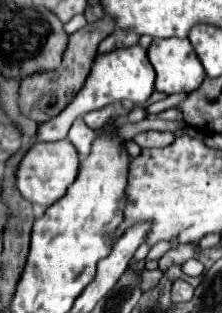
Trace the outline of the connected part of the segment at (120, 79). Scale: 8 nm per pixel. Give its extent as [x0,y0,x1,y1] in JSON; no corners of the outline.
[38,45,154,141]

